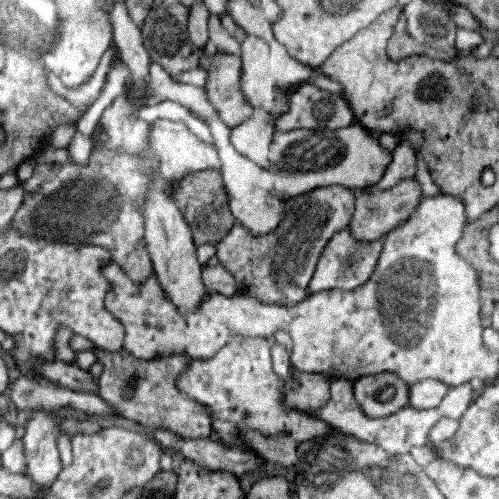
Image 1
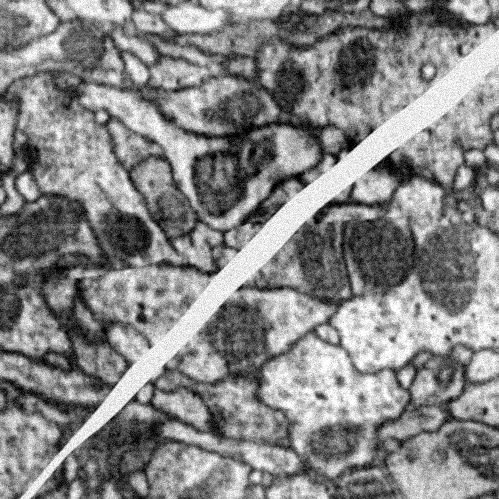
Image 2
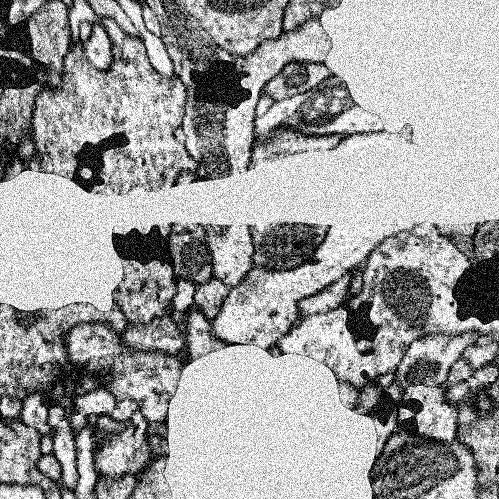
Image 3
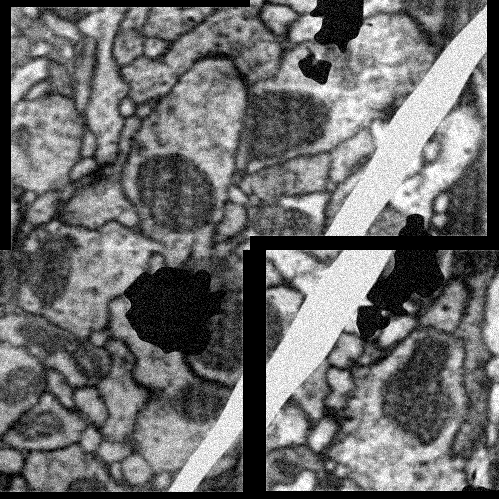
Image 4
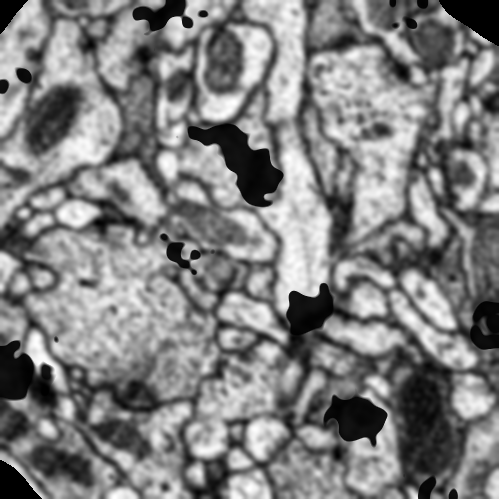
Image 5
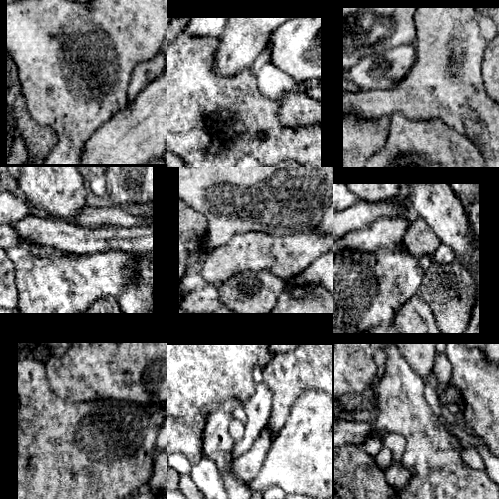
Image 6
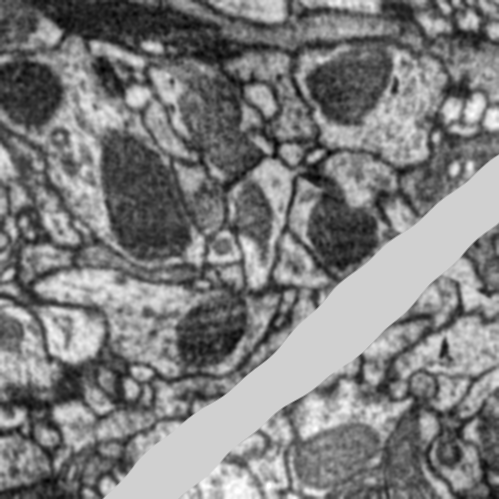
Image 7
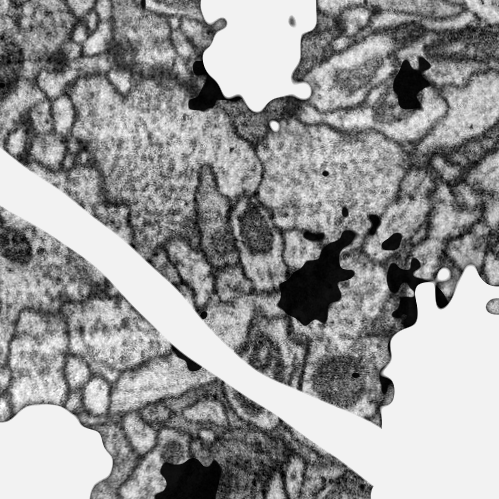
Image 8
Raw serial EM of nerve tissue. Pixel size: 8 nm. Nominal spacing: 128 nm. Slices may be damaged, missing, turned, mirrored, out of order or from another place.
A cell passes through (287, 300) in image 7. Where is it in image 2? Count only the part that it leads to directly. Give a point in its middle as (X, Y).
(328, 333)

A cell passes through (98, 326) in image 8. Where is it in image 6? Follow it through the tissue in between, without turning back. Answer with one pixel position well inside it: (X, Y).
(51, 289)

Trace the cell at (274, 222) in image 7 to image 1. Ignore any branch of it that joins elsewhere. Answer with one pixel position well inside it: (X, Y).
(350, 158)

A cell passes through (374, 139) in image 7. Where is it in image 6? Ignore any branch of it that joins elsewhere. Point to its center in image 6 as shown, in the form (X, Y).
(185, 89)

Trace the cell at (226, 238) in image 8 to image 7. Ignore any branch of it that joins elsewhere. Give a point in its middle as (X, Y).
(207, 208)

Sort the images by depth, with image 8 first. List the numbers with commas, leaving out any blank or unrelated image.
8, 5, 3, 6, 1, 2, 4, 7

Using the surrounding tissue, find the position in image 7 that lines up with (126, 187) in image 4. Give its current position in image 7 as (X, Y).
(212, 374)

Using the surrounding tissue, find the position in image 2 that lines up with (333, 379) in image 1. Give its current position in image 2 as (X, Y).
(398, 373)

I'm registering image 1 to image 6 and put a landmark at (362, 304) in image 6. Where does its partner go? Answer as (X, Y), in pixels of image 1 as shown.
(291, 211)

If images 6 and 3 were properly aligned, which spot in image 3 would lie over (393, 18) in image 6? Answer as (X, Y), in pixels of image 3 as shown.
(271, 129)

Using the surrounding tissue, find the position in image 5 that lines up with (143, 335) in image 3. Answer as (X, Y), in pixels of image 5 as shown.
(241, 351)

